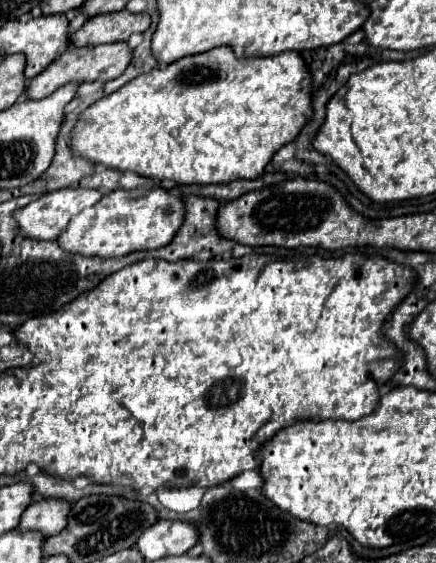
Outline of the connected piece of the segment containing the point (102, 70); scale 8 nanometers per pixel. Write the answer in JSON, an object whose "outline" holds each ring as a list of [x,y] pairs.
{"outline":[[[114,42],[114,44],[102,44],[102,46],[92,46],[92,48],[70,48],[64,52],[60,58],[56,58],[42,74],[32,78],[26,88],[26,96],[32,100],[40,100],[50,96],[54,90],[68,82],[108,82],[118,78],[130,64],[132,60],[132,48],[126,42]]]}

